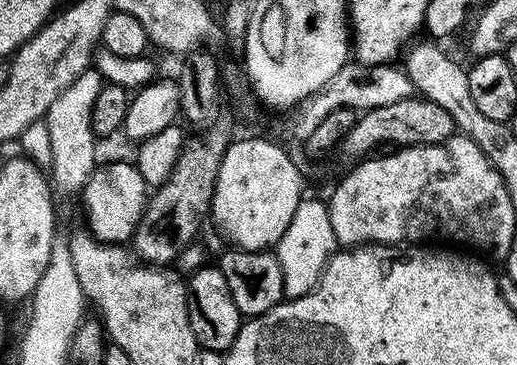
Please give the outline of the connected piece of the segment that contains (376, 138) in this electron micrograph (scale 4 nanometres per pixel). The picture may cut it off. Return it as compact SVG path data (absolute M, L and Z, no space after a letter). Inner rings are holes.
M412 96L384 106L374 106L372 110L362 111L344 136L341 150L344 150L349 157L355 158L351 160L359 160L378 151L387 143L391 143L395 148L428 146L429 144L441 144L456 133L453 116L449 116L449 112L445 112L445 108L433 104L433 100L428 98Z

